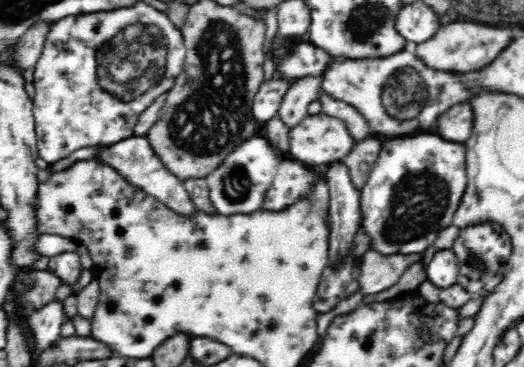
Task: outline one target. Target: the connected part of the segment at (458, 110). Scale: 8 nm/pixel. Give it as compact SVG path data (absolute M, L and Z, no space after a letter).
M469 103L451 106L438 117L438 134L452 142L464 143L470 138L474 126L474 111Z

